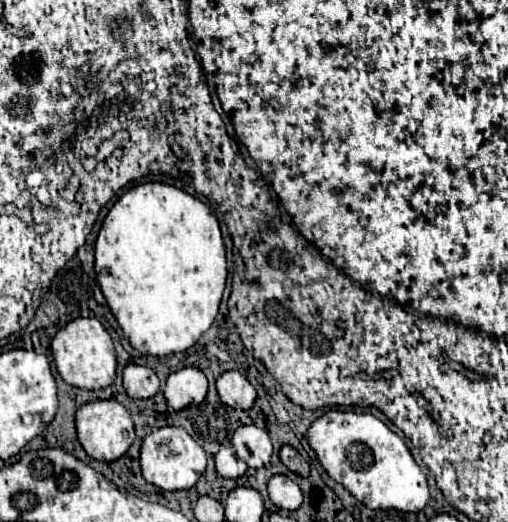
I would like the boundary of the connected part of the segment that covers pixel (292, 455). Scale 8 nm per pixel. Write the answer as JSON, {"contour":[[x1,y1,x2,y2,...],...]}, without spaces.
{"contour":[[283,446,279,456,281,456,281,462,283,462,291,472,295,472,295,474,299,474,299,476,303,476,303,478,309,476,309,464,301,458,301,454,299,454,293,446]]}

